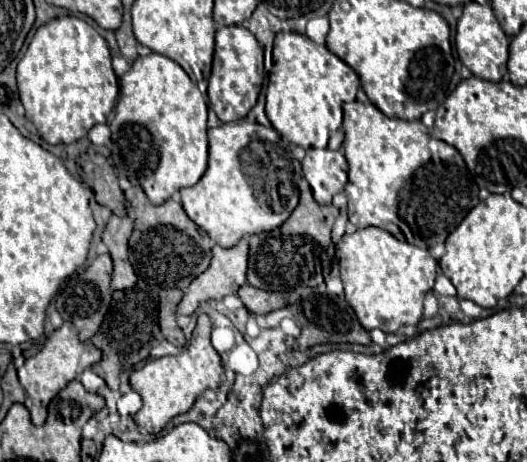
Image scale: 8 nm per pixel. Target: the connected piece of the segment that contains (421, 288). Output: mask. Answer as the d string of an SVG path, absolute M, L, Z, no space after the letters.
M363 228L339 240L339 266L345 300L355 310L365 330L379 328L387 334L403 326L417 326L423 316L423 298L435 284L437 260L423 248L399 242L381 228Z

